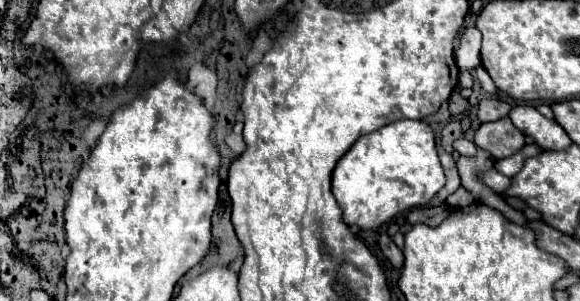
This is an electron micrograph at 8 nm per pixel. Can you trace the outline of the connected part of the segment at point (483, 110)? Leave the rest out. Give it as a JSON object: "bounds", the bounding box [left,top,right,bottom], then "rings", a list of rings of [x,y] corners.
{"bounds":[478,98,510,122],"rings":[[[486,98],[478,104],[478,118],[480,122],[492,122],[498,118],[504,118],[510,112],[510,104],[498,100],[498,98]]]}

